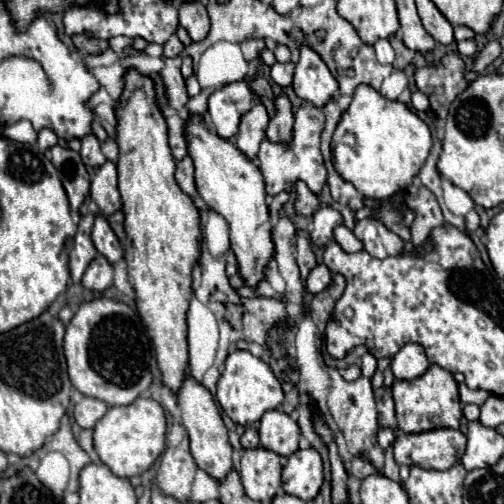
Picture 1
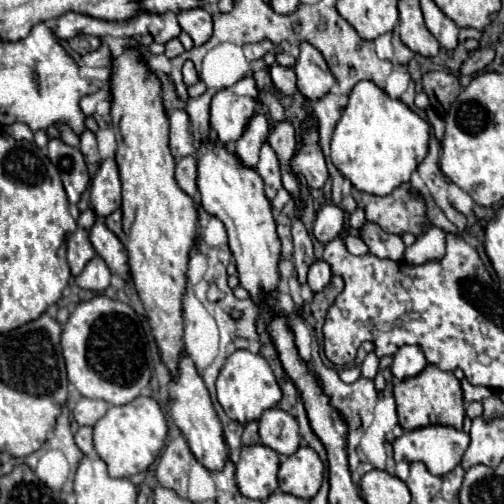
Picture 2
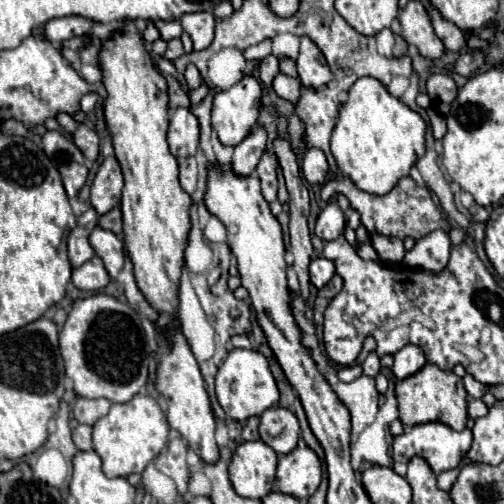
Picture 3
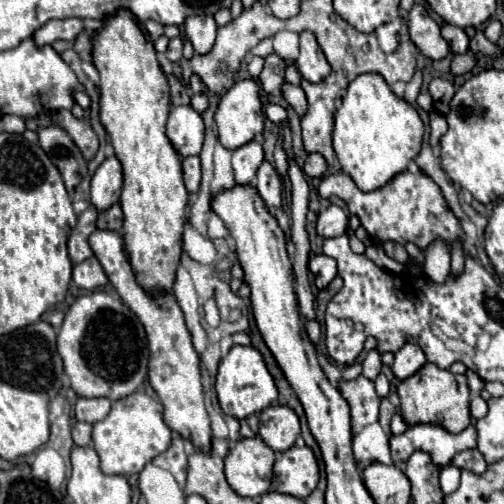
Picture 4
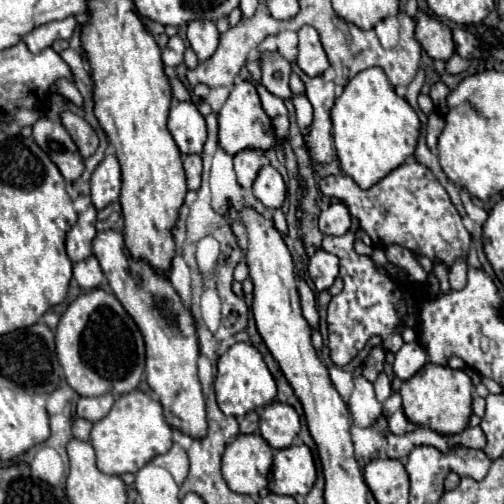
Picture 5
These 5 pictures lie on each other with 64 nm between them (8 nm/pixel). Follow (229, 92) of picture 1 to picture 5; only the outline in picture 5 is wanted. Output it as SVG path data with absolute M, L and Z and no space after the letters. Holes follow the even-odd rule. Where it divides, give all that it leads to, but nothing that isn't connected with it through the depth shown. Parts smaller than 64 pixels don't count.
M242 80L238 84L234 84L228 100L224 102L222 110L218 112L218 128L220 128L220 146L228 152L228 154L236 154L244 148L256 148L256 150L268 150L276 146L276 138L274 138L274 128L272 128L272 120L270 116L264 112L262 104L260 104L260 96L254 88L254 84Z

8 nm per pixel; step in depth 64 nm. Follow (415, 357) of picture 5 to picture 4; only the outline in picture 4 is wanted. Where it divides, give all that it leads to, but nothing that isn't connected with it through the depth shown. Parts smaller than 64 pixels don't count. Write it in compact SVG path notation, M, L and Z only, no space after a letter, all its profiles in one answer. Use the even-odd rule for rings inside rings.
M406 344L396 352L396 360L392 364L392 372L396 378L404 380L416 374L426 364L426 356L418 344Z

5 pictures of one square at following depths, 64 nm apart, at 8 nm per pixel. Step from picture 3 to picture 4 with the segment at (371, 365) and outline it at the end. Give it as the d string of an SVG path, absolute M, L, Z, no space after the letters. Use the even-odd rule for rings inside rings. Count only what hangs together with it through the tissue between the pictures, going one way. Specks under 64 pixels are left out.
M372 349L362 362L362 374L366 376L366 378L374 380L380 373L380 368L382 368L381 354L377 349Z

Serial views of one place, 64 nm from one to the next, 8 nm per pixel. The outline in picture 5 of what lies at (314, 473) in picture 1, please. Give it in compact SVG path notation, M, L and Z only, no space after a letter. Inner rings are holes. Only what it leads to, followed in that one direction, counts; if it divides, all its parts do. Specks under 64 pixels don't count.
M292 444L290 448L278 450L274 456L274 464L272 464L272 482L270 482L270 492L274 494L284 494L284 496L306 496L310 492L310 488L316 482L316 466L314 466L314 458L308 446L300 444Z

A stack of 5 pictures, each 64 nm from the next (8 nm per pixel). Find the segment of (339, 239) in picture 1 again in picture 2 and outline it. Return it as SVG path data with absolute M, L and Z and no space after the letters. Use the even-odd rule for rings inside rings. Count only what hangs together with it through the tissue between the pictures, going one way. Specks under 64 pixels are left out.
M342 230L342 232L340 232L340 238L344 240L344 244L346 244L348 252L358 254L358 256L362 256L362 254L366 254L366 252L368 252L368 246L362 242L362 238L360 238L360 236L352 236L348 230Z

